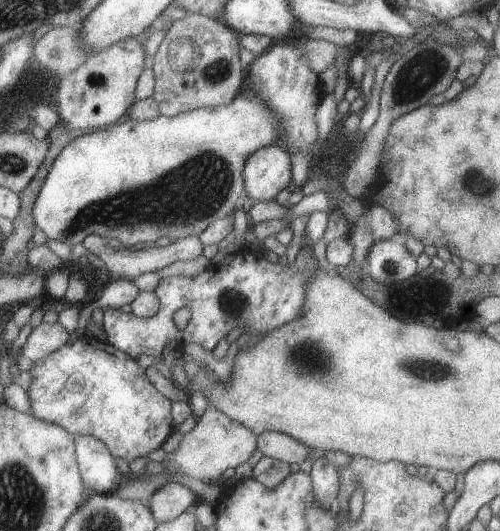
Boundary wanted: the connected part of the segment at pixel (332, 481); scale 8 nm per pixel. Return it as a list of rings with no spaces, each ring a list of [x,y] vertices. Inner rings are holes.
[[[318,458],[312,463],[312,470],[309,474],[312,496],[324,510],[334,508],[338,493],[338,482],[340,474],[338,467],[332,466],[324,458]]]

